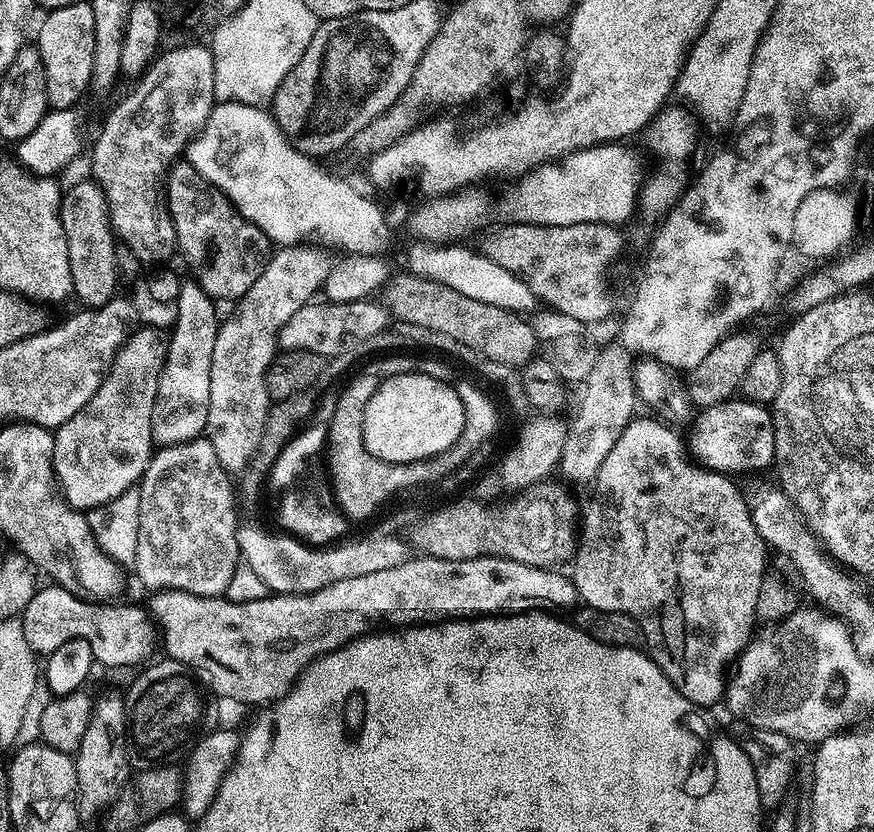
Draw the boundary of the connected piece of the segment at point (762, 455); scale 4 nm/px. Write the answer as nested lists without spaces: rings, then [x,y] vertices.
[[[733,398],[699,413],[692,432],[690,452],[703,467],[713,472],[737,474],[751,468],[764,468],[776,459],[776,422],[765,405],[747,398]]]

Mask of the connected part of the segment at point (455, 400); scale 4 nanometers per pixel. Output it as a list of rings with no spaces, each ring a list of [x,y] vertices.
[[[421,372],[383,377],[378,390],[374,390],[374,398],[366,402],[366,414],[362,422],[366,450],[370,450],[374,458],[382,458],[392,464],[410,464],[450,450],[450,446],[458,442],[458,434],[462,434],[462,400],[449,381]]]

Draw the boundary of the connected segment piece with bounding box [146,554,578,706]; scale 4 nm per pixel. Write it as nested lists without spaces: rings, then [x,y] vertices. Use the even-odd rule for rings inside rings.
[[[427,554],[416,555],[420,556],[406,558],[390,570],[339,580],[311,594],[269,594],[257,601],[234,602],[223,595],[200,597],[165,588],[151,593],[152,601],[146,604],[146,608],[156,621],[162,648],[168,651],[165,652],[167,659],[177,660],[192,669],[193,673],[199,674],[203,683],[217,697],[225,696],[236,704],[267,706],[286,695],[300,679],[304,669],[319,656],[344,648],[351,640],[381,626],[411,626],[415,623],[443,622],[449,618],[560,610],[556,608],[572,610],[578,604],[575,582],[565,573],[563,576],[560,570],[535,568],[509,560],[506,556],[491,554],[481,554],[472,560],[443,560]]]

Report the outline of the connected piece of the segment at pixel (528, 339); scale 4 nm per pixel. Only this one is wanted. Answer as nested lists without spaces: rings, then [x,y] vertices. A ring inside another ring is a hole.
[[[405,271],[404,276],[396,276],[382,288],[382,303],[393,317],[396,316],[408,326],[424,326],[444,336],[445,341],[460,340],[464,348],[469,348],[476,356],[485,356],[495,364],[504,364],[510,370],[519,369],[537,355],[536,331],[521,313],[511,312],[502,306],[489,306],[475,298],[466,298],[450,286],[416,276]],[[392,280],[392,281],[391,281]],[[384,296],[384,297],[383,297]]]

